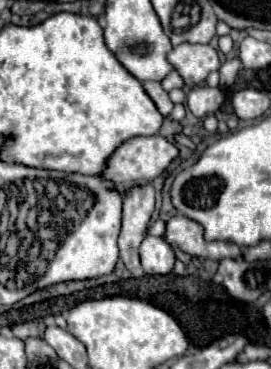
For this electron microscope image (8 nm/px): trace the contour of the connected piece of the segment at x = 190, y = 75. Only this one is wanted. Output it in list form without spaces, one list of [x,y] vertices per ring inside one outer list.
[[[180,44],[170,50],[168,62],[184,78],[186,86],[200,86],[212,70],[220,68],[218,50],[210,44]]]

